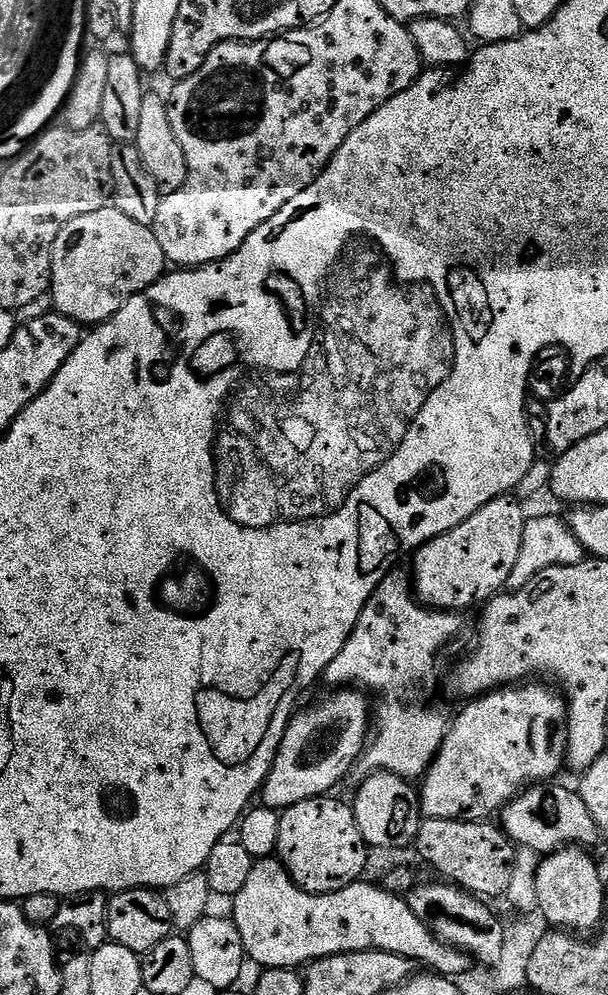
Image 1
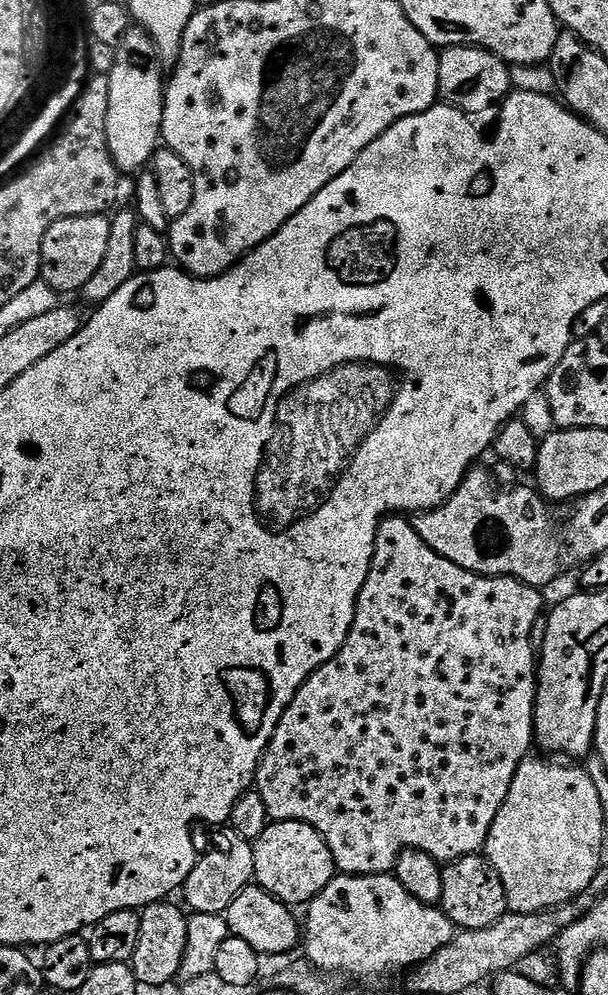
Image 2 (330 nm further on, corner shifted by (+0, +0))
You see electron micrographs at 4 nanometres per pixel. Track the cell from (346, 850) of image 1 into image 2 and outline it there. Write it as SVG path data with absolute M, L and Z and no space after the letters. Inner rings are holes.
M274 820L268 823L266 830L262 830L259 838L251 841L252 853L254 854L254 880L259 887L265 888L272 896L277 896L282 903L289 906L307 906L311 904L312 899L338 874L334 854L330 854L330 846L322 838L314 826L310 826L301 820Z

